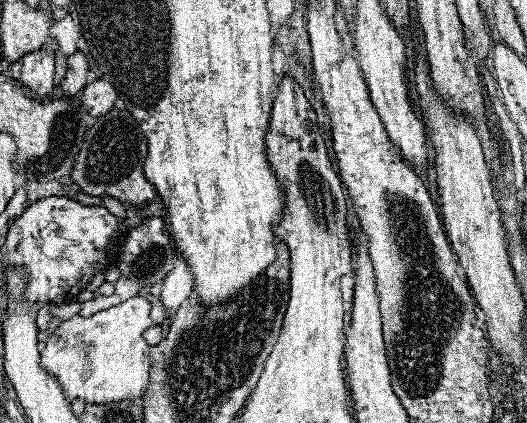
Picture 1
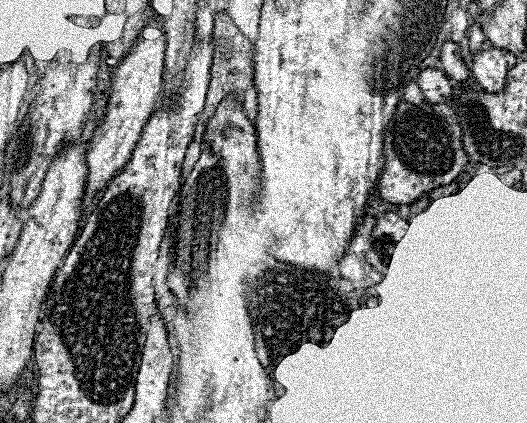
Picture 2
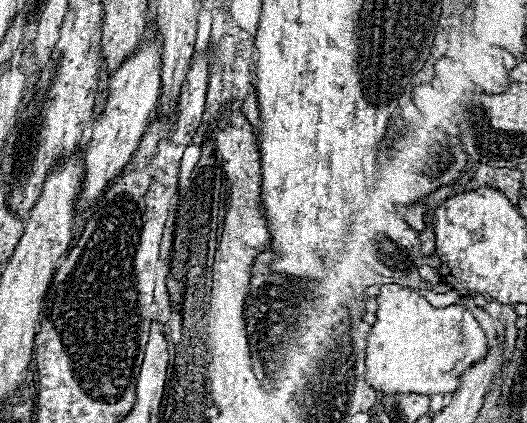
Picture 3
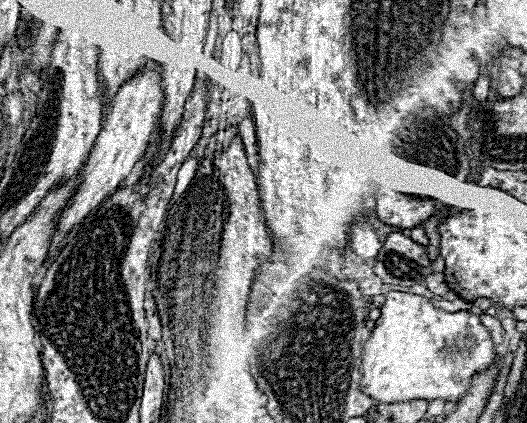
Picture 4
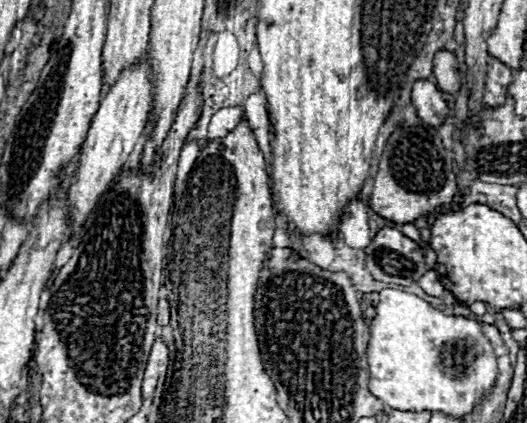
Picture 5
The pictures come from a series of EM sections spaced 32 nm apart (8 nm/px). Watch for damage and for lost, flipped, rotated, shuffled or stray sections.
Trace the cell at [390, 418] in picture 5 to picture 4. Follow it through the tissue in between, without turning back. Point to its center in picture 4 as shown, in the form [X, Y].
[392, 417]

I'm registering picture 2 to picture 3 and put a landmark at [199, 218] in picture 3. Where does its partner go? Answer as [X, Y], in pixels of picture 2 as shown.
[199, 218]

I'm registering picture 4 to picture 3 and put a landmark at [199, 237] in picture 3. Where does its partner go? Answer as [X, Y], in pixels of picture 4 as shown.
[194, 242]

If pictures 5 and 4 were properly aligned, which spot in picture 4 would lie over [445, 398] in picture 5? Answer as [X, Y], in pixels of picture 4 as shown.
[441, 386]

